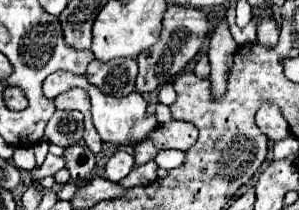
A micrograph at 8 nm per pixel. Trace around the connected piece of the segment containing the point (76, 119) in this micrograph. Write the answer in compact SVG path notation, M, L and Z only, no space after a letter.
M56 111L46 125L44 139L48 143L60 145L60 147L70 147L70 145L76 145L82 141L82 133L84 133L82 113L78 113L78 111Z

